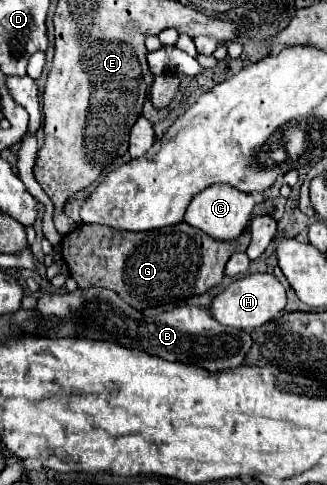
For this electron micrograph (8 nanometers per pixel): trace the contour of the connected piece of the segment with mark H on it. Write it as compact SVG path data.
M254 273L236 279L224 293L220 293L212 305L210 313L212 317L222 325L232 325L244 331L252 331L254 327L260 327L274 319L280 311L286 307L286 289L272 273Z

